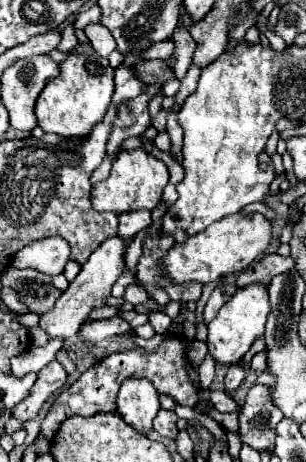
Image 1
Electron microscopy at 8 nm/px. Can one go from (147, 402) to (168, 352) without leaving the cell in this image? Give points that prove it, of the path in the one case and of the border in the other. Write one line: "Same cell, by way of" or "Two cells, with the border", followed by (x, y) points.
Two cells, with the border (117, 410), (118, 392), (123, 381), (126, 381), (128, 378), (136, 377), (149, 380), (159, 394)

